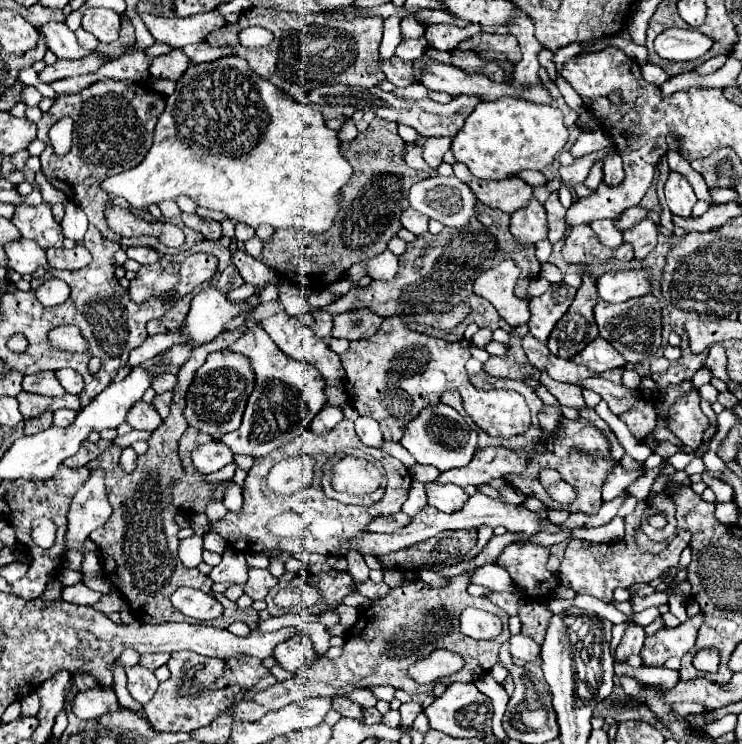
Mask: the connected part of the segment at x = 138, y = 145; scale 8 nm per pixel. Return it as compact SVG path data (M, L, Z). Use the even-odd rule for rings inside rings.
M103 80L97 82L79 94L71 96L59 96L51 110L43 114L43 118L37 122L37 138L43 140L47 146L43 150L41 158L41 172L49 180L51 186L57 186L61 190L69 188L73 194L71 200L75 202L77 208L81 208L89 224L95 224L101 234L113 242L119 242L121 246L129 246L131 240L125 240L117 236L107 224L103 216L103 208L109 202L109 196L103 196L103 190L99 188L99 182L103 182L109 176L119 174L125 168L137 166L145 154L149 152L153 144L153 130L157 124L159 114L165 110L165 96L143 88L135 82L117 82L117 80ZM63 116L69 116L75 124L73 128L73 148L67 156L59 158L53 154L53 148L49 144L47 132L49 128L61 120Z

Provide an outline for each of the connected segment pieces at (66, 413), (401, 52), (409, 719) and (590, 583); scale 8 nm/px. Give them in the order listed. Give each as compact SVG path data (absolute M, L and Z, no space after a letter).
M57 410L57 412L53 412L53 424L65 428L67 424L71 424L75 420L75 416L77 416L75 410Z
M419 38L419 40L403 40L395 48L395 56L401 58L403 61L414 61L423 55L423 50L425 50L425 38Z
M407 702L407 704L401 704L401 708L399 708L399 714L401 714L401 728L411 726L419 712L423 712L423 706L421 706L419 702Z
M639 502L635 512L625 518L625 538L621 544L585 544L581 540L571 540L567 544L559 572L571 582L577 594L591 594L603 602L611 602L615 588L629 588L631 584L637 584L637 582L649 582L657 578L663 570L679 562L683 548L689 546L691 533L678 532L667 549L659 554L643 552L641 548L637 548L637 542L635 542L635 530L639 528L641 514L643 514L643 502Z

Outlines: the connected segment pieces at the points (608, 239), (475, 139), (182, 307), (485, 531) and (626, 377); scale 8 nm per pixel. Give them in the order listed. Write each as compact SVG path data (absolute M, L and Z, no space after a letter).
M595 220L595 222L589 222L589 226L599 236L599 240L609 248L617 248L623 244L621 232L615 228L613 220Z
M499 98L491 102L479 102L475 106L475 110L467 116L461 132L453 138L451 150L455 160L463 162L471 170L471 174L475 174L477 178L503 180L521 170L545 170L553 162L553 158L565 148L567 138L569 138L569 132L563 124L561 110L549 104L535 104L519 98Z
M191 294L175 300L175 304L171 304L171 308L161 318L151 320L147 324L149 336L153 336L153 334L165 334L165 332L179 332L179 328L183 328L185 316L189 312L189 302L191 302Z
M481 526L480 528L478 528L477 532L478 532L477 544L470 552L467 553L467 555L464 558L465 562L470 561L478 553L480 553L494 535L493 529L488 526Z
M627 368L627 370L625 370L625 374L623 374L623 386L631 388L631 390L637 390L637 388L639 388L639 384L641 384L641 376L637 374L637 370Z

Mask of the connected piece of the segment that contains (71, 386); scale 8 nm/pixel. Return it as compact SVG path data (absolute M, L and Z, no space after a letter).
M61 368L61 370L55 370L55 376L67 394L79 394L83 390L83 378L75 370Z

